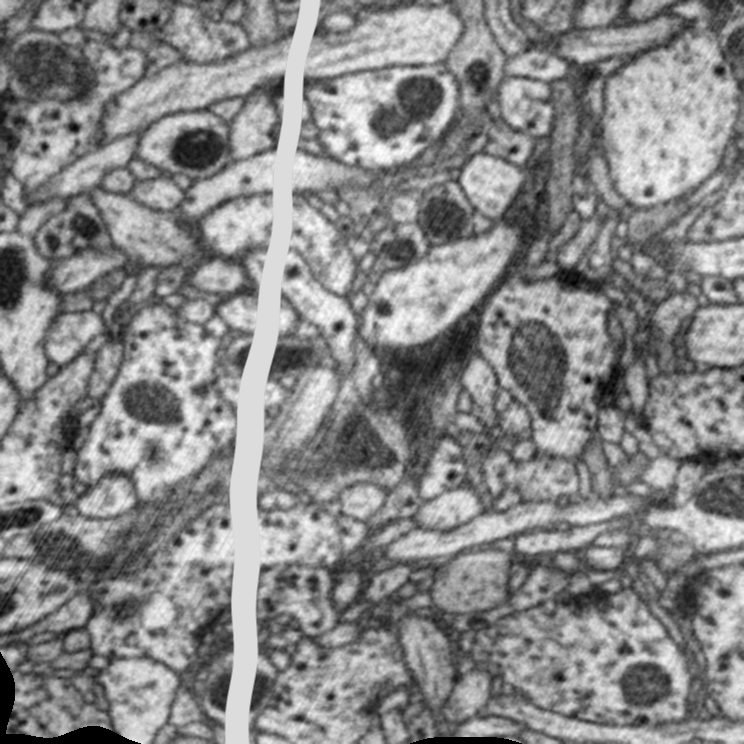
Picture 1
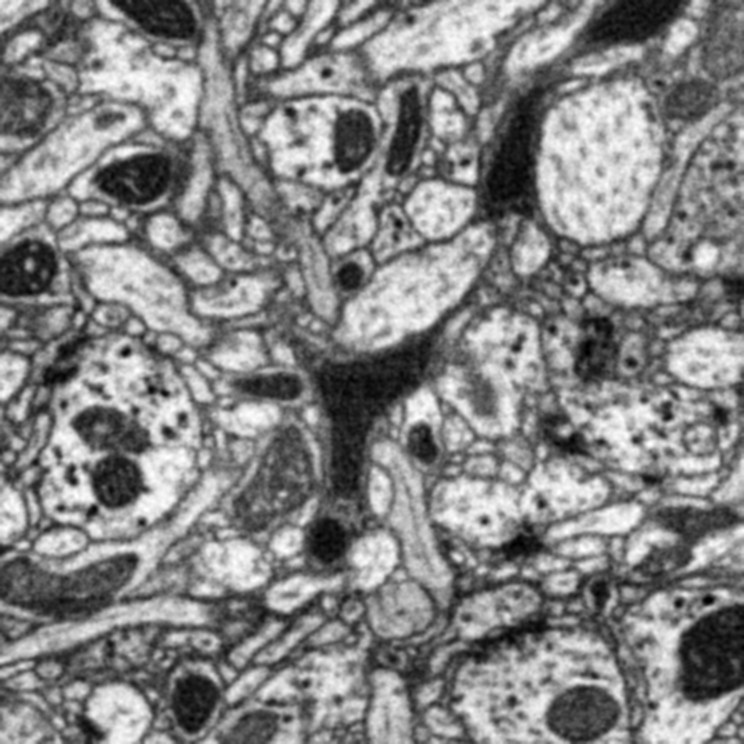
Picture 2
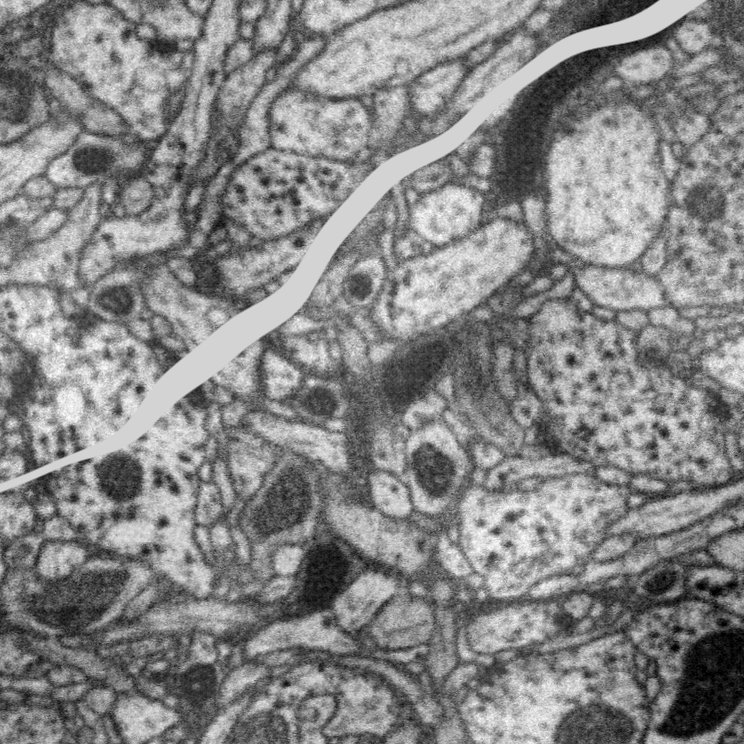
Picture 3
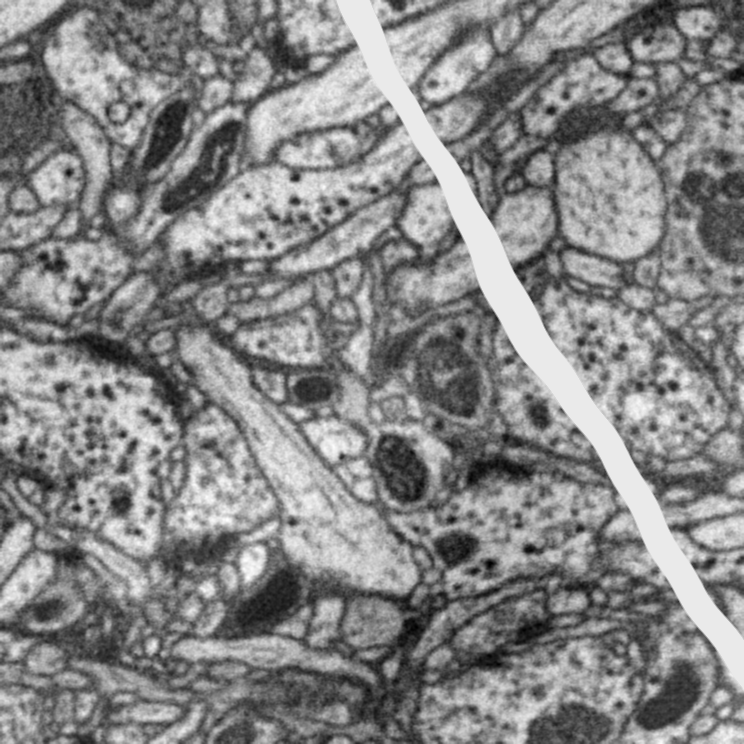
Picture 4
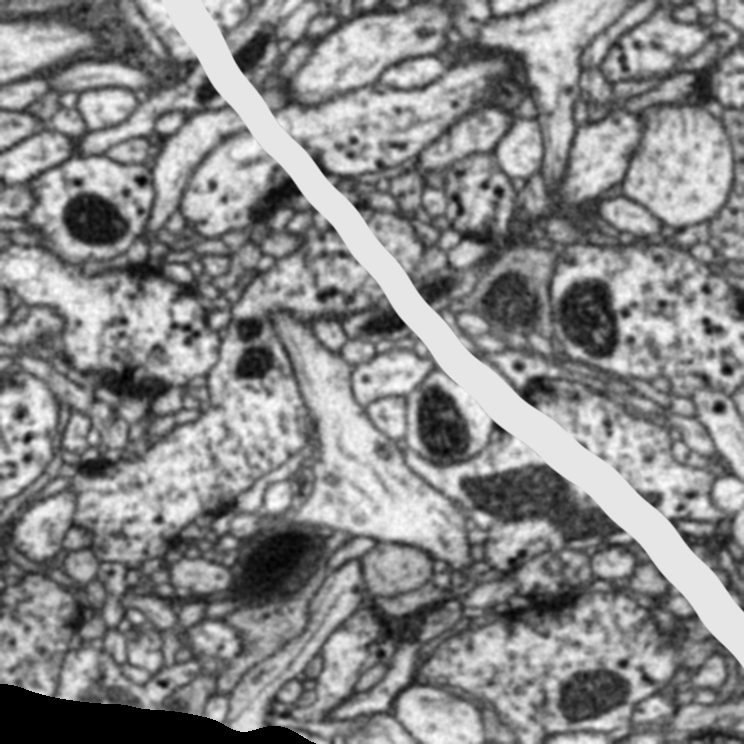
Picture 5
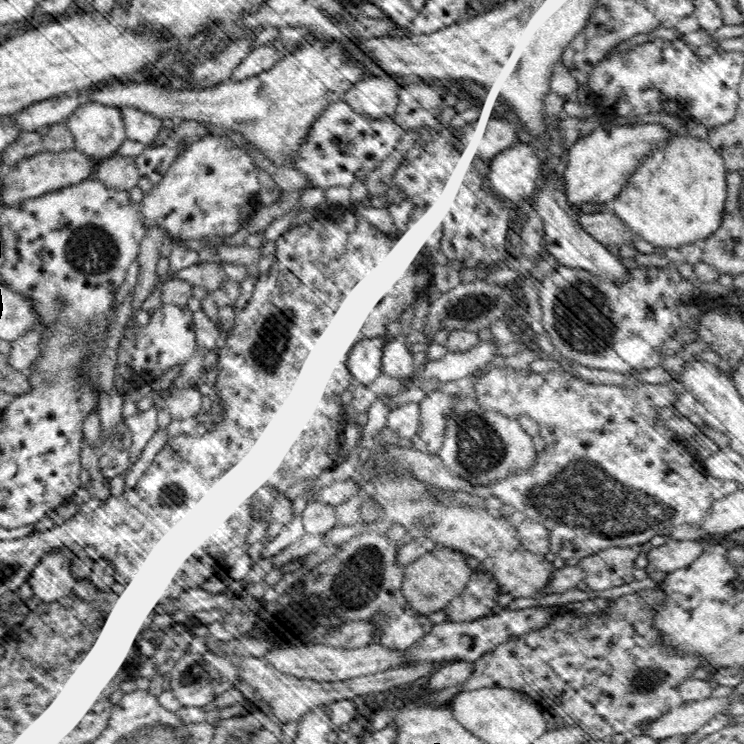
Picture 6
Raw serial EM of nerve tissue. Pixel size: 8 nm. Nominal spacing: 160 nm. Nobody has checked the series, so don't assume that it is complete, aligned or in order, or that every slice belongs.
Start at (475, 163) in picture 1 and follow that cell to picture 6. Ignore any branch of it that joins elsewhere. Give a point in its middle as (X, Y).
(512, 174)

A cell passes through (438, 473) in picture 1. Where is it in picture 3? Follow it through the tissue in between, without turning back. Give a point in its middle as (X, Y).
(389, 493)

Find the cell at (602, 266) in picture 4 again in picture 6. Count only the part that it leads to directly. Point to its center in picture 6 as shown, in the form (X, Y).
(605, 227)

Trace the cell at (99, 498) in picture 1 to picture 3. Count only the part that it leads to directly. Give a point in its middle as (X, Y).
(57, 561)

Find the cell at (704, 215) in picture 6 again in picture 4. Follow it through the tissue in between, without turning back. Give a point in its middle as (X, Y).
(611, 202)

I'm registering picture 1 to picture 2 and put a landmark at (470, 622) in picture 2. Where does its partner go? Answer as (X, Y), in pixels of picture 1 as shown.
(529, 594)

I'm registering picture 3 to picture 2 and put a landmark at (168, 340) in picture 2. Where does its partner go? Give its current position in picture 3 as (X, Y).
(158, 327)

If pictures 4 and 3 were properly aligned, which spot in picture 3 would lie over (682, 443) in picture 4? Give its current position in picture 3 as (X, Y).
(678, 456)

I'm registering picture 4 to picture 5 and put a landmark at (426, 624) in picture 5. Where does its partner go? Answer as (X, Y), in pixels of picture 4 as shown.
(393, 681)

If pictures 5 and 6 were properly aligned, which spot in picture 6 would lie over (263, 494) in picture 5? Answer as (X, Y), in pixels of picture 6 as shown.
(308, 516)

